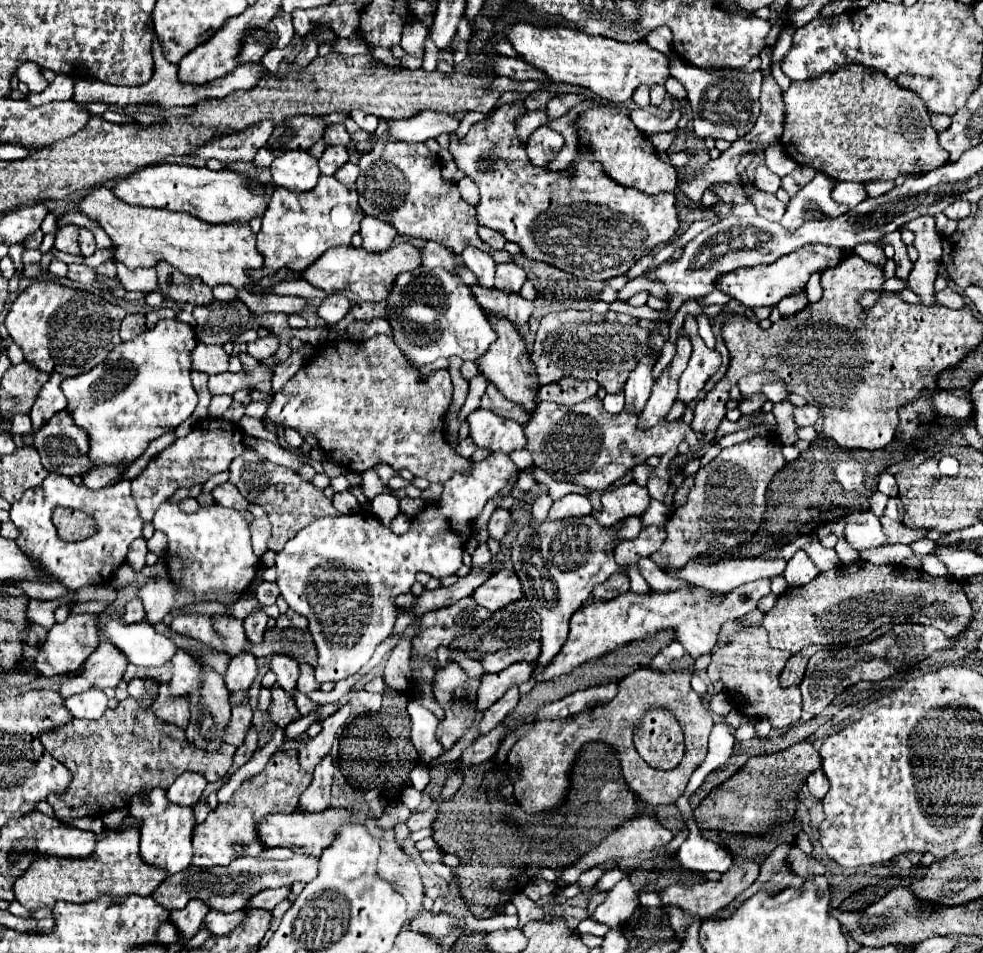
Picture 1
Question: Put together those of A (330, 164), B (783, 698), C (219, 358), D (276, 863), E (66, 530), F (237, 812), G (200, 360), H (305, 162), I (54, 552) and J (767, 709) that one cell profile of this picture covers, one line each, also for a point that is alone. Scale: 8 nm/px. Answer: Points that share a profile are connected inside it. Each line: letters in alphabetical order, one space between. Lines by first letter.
A
B J
C G
D
E
F
H
I

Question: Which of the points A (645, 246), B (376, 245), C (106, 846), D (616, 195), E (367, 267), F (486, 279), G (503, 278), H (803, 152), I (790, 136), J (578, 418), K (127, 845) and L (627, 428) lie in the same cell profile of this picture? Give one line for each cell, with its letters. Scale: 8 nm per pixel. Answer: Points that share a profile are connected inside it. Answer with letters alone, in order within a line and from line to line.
A D
B
C K
E
F
G
H I
J L

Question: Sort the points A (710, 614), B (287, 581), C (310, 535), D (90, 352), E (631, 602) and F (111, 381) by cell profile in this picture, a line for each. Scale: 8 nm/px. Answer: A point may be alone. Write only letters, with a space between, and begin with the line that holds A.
A E
B C
D
F

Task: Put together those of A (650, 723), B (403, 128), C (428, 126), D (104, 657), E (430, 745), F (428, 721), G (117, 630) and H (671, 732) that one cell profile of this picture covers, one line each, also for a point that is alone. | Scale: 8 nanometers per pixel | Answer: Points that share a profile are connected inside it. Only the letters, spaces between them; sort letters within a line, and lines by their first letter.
A H
B C
D
E F
G

